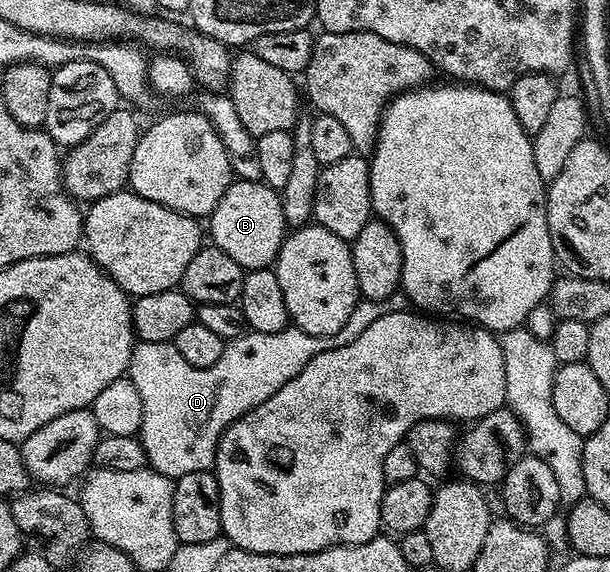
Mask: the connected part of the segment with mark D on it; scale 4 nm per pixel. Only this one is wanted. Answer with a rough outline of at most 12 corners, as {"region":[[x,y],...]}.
{"region":[[231,338],[212,368],[138,342],[128,374],[149,468],[213,467],[227,426],[276,396],[325,338]]}

